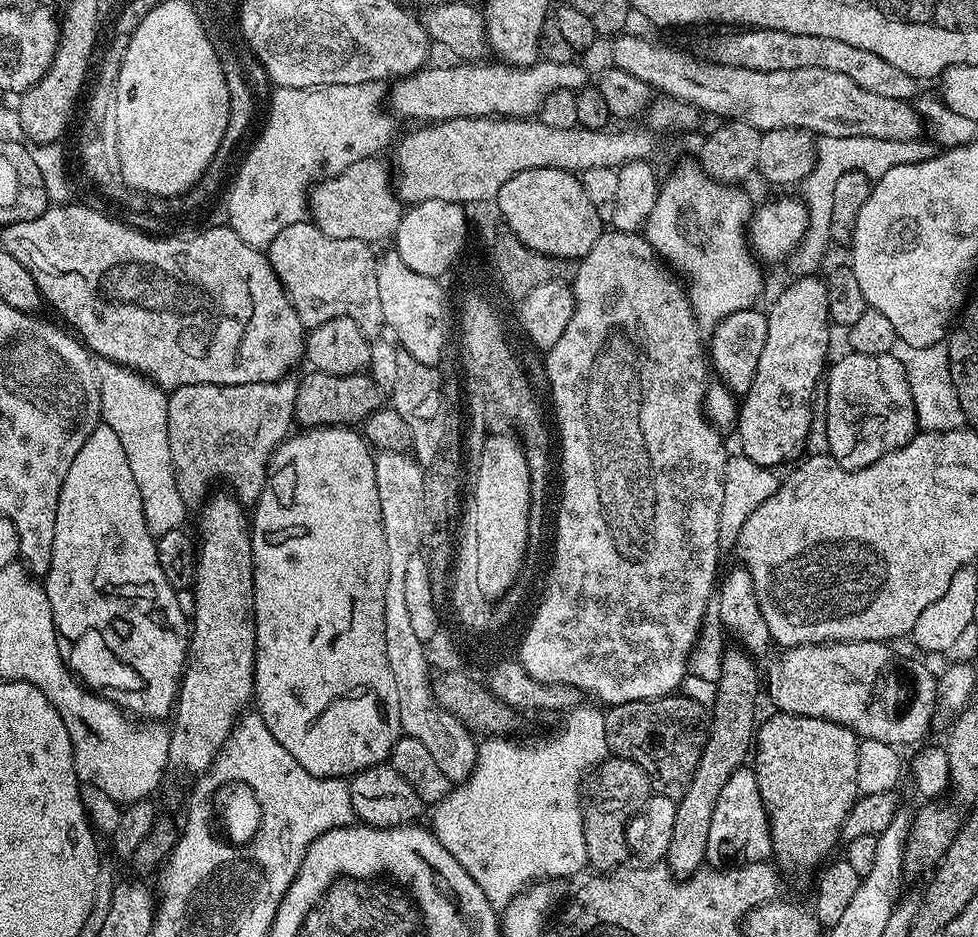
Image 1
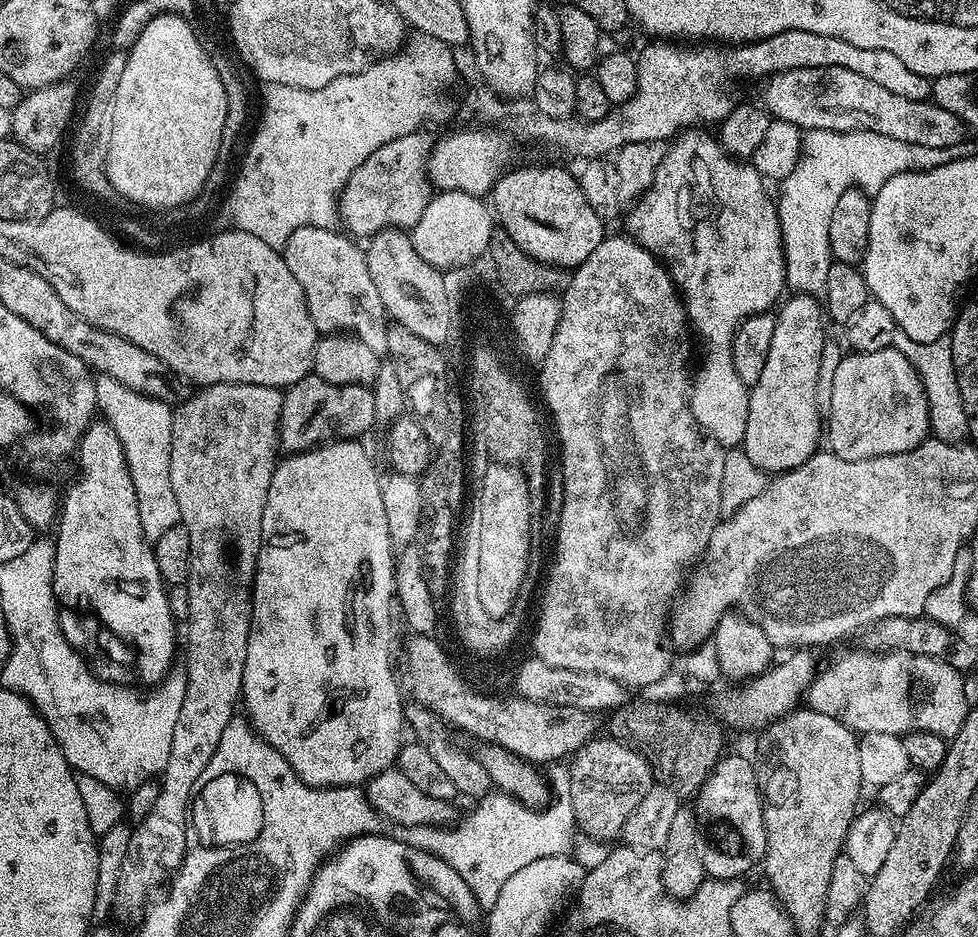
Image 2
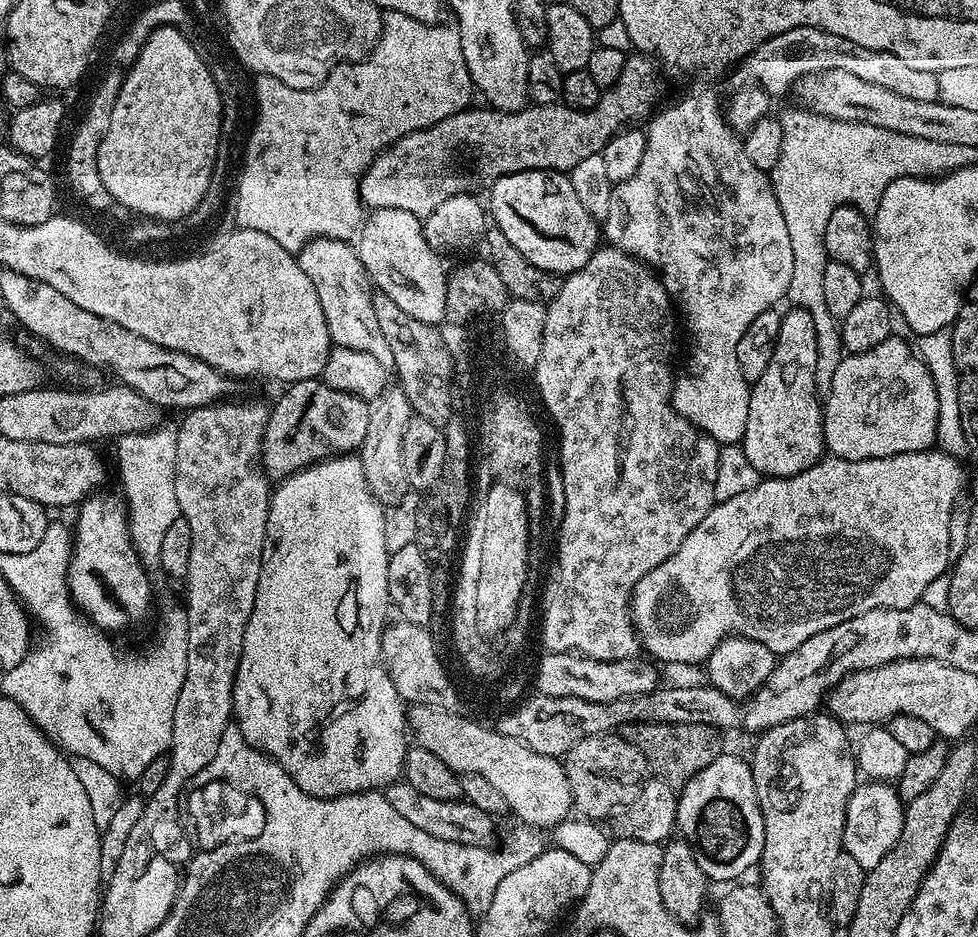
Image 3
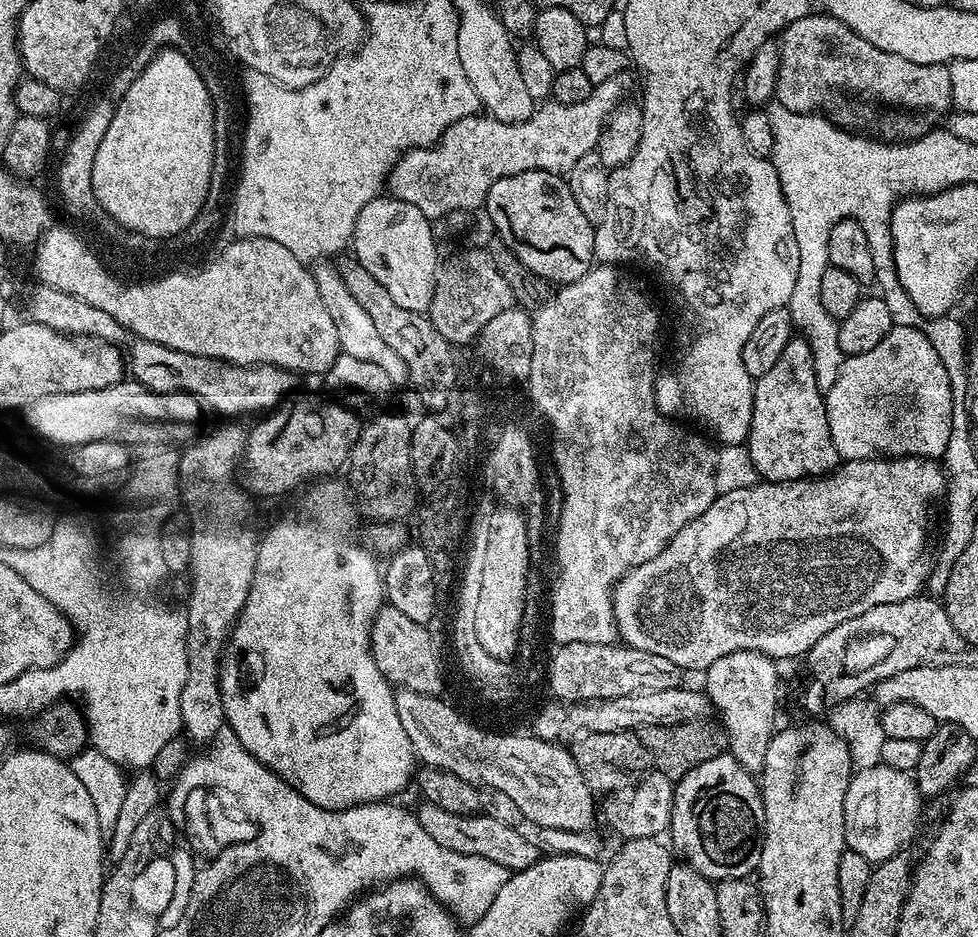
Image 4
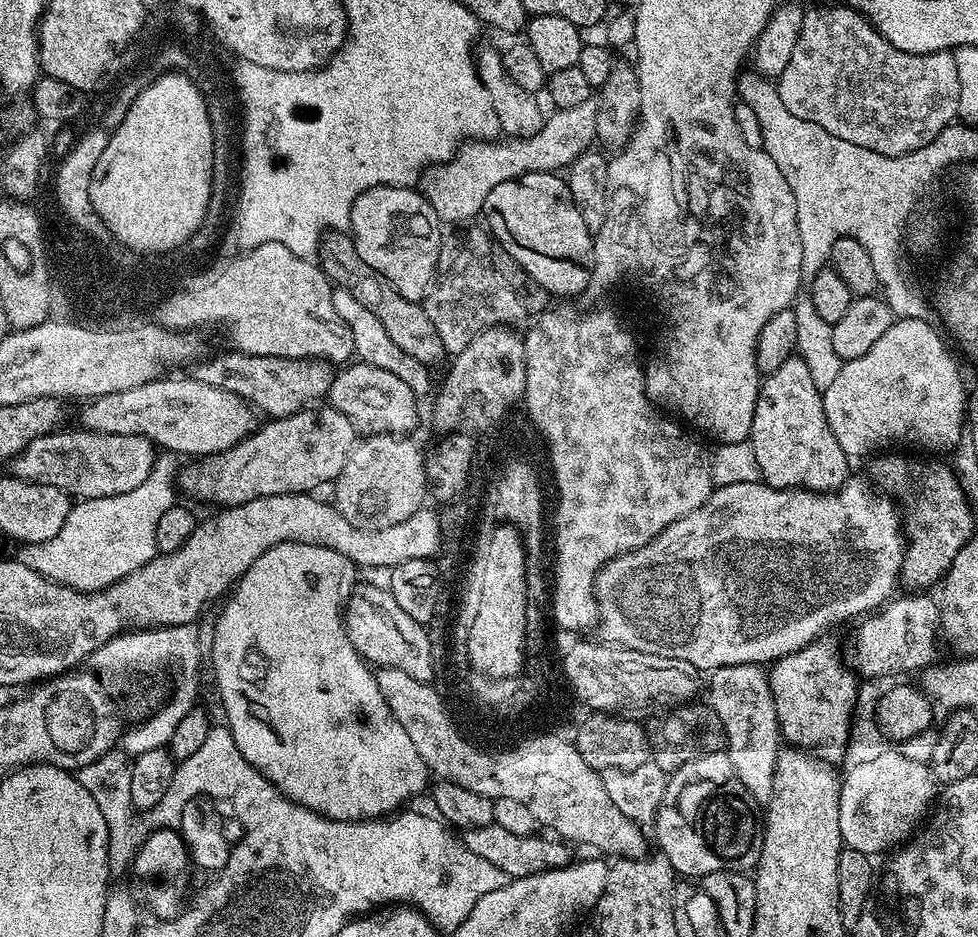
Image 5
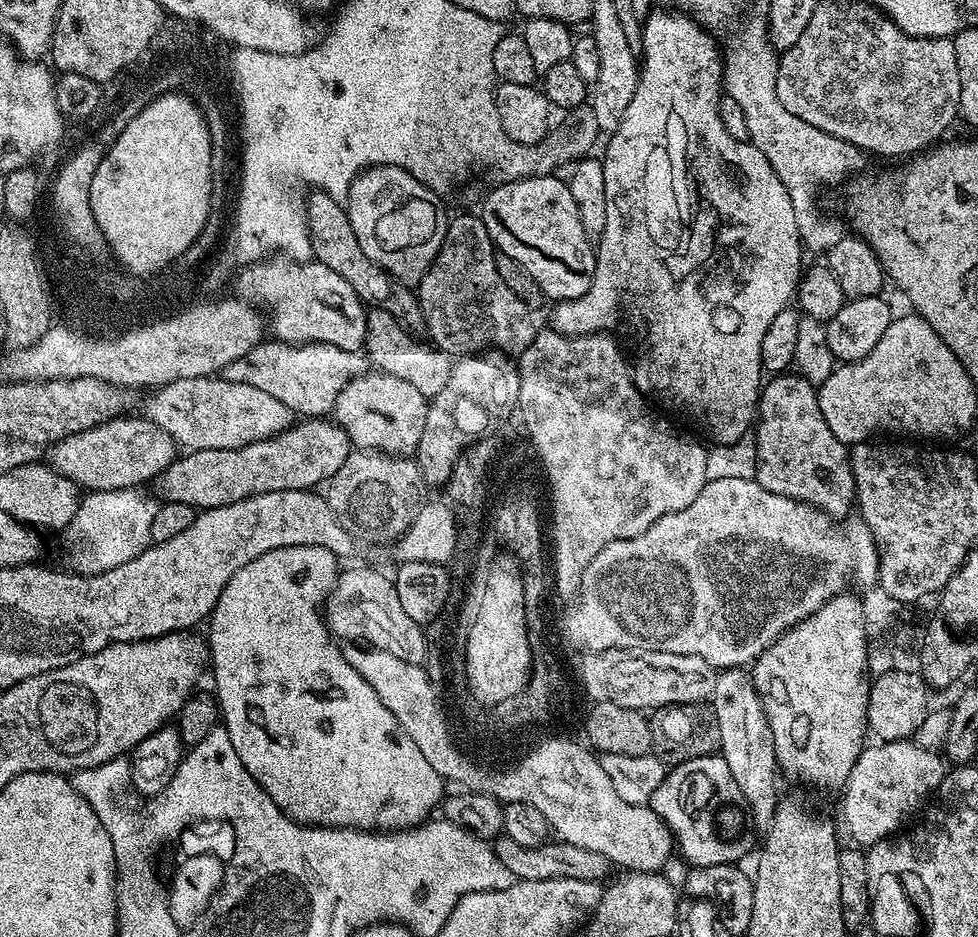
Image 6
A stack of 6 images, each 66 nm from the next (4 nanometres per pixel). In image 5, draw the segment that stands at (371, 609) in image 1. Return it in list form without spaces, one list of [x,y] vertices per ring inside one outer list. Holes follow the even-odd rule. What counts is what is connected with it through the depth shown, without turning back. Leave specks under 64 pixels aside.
[[[286,542],[266,550],[244,572],[231,589],[228,601],[216,620],[216,629],[212,632],[212,672],[216,675],[216,688],[220,691],[220,704],[224,707],[226,727],[234,734],[234,743],[238,745],[238,754],[246,758],[257,770],[273,784],[288,800],[301,804],[317,812],[319,816],[328,816],[332,820],[378,820],[397,810],[403,809],[407,800],[412,800],[430,784],[430,773],[422,754],[414,750],[402,722],[394,718],[382,690],[378,690],[376,672],[364,660],[350,642],[344,629],[344,606],[357,587],[357,565],[350,563],[338,550],[326,546],[314,546],[302,542]]]

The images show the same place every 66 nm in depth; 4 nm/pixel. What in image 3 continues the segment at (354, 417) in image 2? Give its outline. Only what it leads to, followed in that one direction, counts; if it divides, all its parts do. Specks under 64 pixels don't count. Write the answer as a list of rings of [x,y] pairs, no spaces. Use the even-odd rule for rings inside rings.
[[[320,378],[289,384],[281,392],[276,405],[271,405],[260,451],[264,473],[273,481],[279,482],[333,456],[355,453],[366,438],[370,410],[365,397],[331,388]]]

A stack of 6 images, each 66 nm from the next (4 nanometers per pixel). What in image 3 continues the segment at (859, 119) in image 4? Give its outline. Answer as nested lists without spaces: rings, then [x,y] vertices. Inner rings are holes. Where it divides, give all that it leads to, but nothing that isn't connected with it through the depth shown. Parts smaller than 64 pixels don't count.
[[[810,27],[791,28],[762,42],[762,46],[758,46],[749,56],[744,57],[731,73],[732,88],[743,89],[753,84],[767,91],[772,98],[778,98],[787,92],[789,95],[803,76],[822,70],[847,70],[858,78],[866,78],[866,82],[874,82],[874,86],[886,86],[886,90],[894,90],[894,94],[902,94],[905,98],[918,98],[918,102],[939,100],[942,96],[942,80],[937,73],[913,70],[912,67],[906,66],[906,62],[902,62],[902,58],[894,54],[870,50],[838,34]]]

